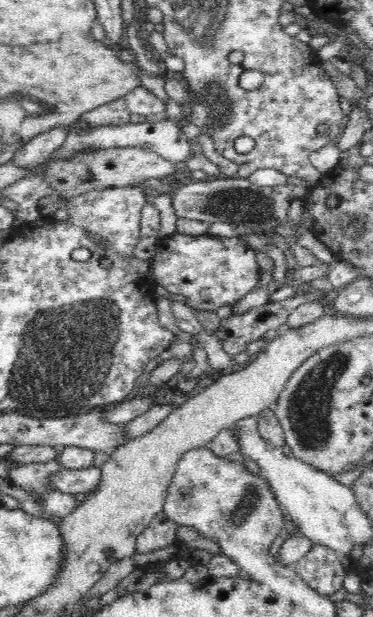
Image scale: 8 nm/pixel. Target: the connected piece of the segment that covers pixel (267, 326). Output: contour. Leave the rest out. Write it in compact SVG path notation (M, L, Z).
M314 292L313 294L305 294L299 296L294 294L292 298L283 300L280 302L271 301L263 304L263 306L256 306L256 308L250 309L249 312L243 315L237 315L233 313L229 320L221 320L219 331L216 333L207 333L208 336L214 336L221 341L221 347L225 349L229 354L235 356L235 354L241 354L247 350L247 346L254 340L261 339L267 331L271 329L282 331L286 328L287 322L289 322L289 316L301 306L301 304L309 302L317 302L319 297L324 297L323 294Z

